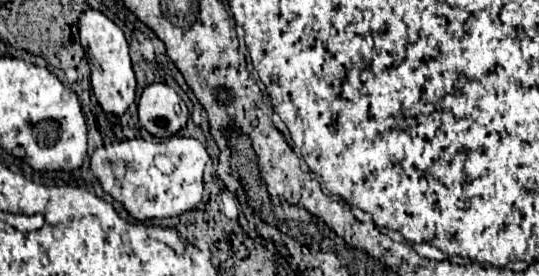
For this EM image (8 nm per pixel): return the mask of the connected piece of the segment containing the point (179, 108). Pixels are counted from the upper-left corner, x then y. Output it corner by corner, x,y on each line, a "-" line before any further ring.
150,84
138,100
140,124
156,138
176,136
188,120
184,100
166,84

